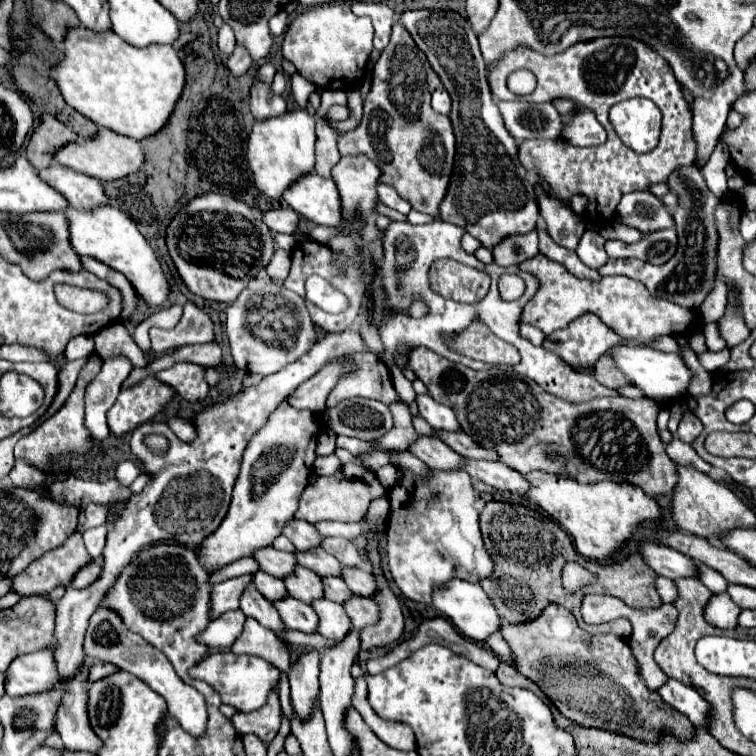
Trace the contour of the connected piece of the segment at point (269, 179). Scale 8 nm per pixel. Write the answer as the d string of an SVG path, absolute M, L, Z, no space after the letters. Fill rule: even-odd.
M324 90L321 94L321 105L315 116L309 116L307 110L287 112L275 120L255 122L253 132L247 142L247 164L253 174L253 186L267 198L279 202L283 192L299 180L299 176L307 176L315 168L315 124L319 117L335 104L347 104L347 92L344 90Z

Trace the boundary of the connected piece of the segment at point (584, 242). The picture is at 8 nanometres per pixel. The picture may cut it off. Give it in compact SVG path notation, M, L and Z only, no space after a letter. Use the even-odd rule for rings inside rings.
M587 228L587 232L581 236L581 240L577 244L577 254L589 268L595 270L601 264L605 264L605 260L609 258L603 250L603 244L605 244L605 238L599 232Z

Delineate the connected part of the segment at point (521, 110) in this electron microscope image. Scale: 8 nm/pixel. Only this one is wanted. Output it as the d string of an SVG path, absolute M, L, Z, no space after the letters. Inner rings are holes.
M503 102L499 104L505 128L515 140L527 138L559 138L561 116L551 104Z

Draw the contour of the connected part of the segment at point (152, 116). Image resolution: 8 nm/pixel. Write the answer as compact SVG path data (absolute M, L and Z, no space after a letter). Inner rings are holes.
M83 26L67 28L63 42L63 60L51 72L63 98L77 112L135 140L155 134L167 122L185 84L183 64L169 44L135 48L113 30L95 32Z

